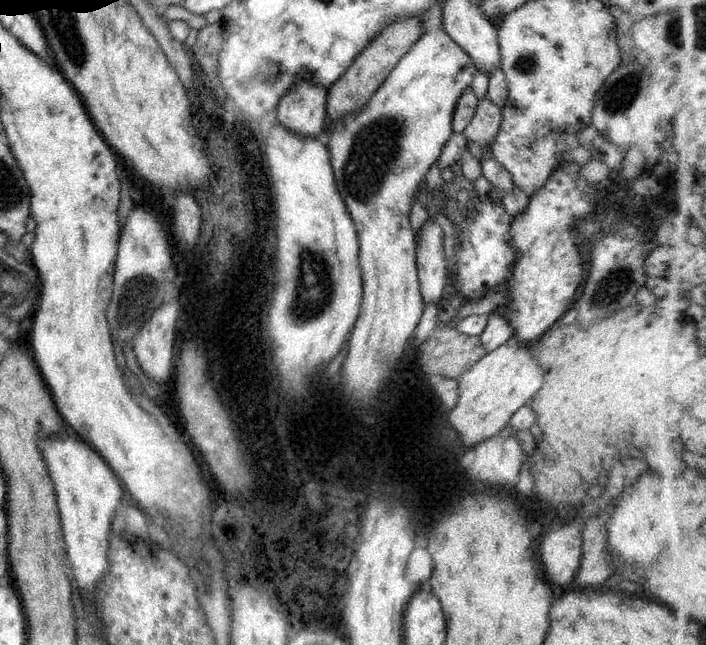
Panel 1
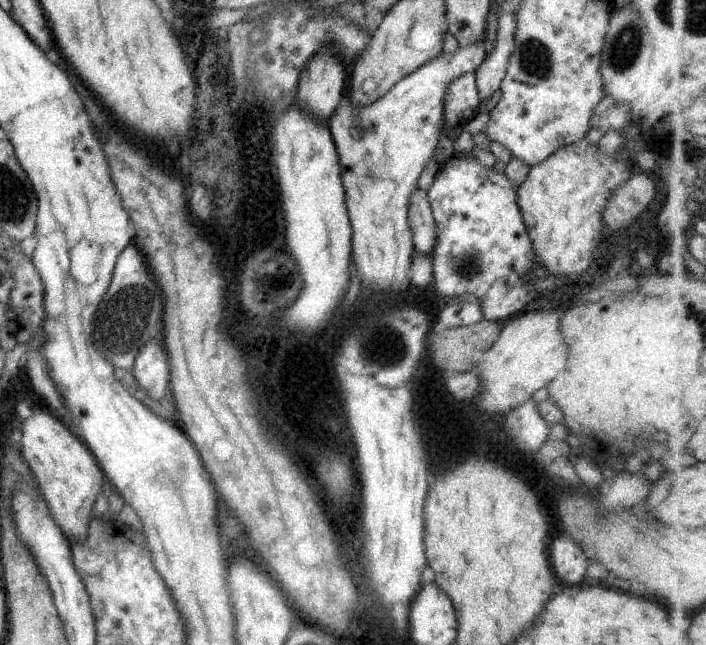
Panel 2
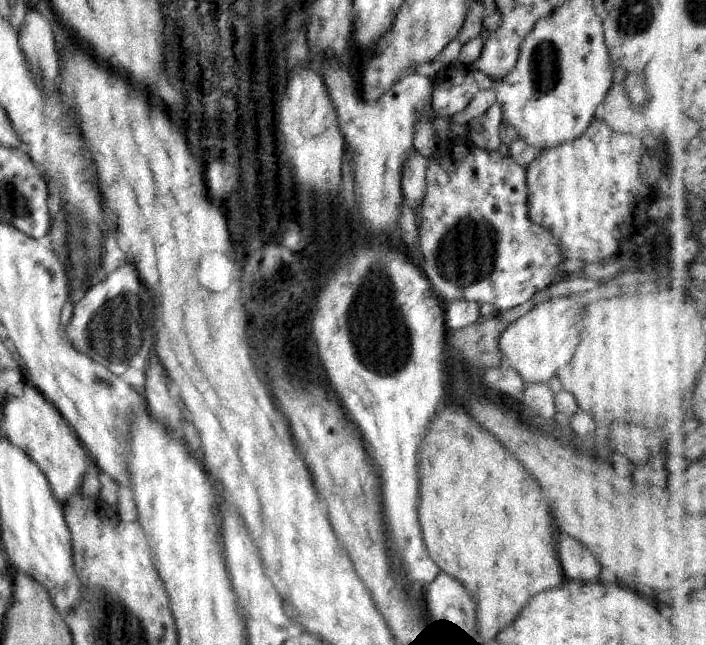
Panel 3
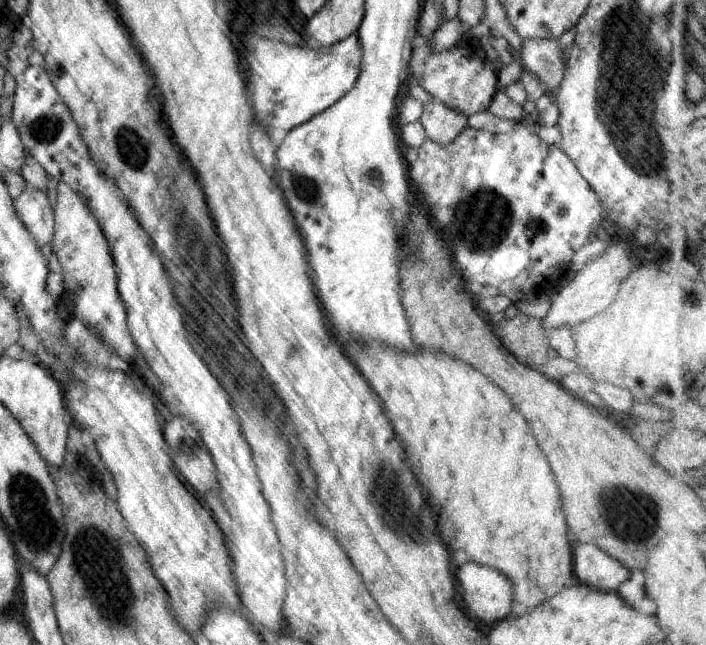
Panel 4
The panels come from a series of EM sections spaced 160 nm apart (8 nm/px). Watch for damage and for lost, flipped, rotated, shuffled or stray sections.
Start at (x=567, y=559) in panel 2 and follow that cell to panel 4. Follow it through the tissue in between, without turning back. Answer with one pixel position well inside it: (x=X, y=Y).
(x=595, y=569)

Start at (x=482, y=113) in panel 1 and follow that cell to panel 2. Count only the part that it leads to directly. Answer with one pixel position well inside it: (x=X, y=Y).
(x=488, y=75)

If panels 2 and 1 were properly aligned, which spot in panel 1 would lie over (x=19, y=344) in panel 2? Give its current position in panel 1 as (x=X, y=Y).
(x=25, y=340)

